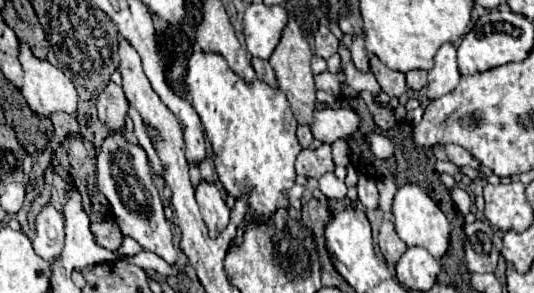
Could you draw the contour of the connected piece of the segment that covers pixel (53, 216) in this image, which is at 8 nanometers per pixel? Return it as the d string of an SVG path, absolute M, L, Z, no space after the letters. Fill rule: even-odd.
M44 204L36 216L36 236L32 240L34 250L46 262L52 262L64 246L64 217L52 204Z

